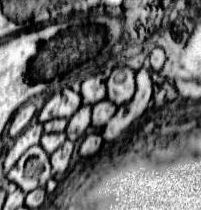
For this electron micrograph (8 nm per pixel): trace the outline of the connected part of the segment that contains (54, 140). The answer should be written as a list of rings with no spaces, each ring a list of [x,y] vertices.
[[[44,133],[40,145],[46,153],[54,153],[66,141],[66,133]]]

